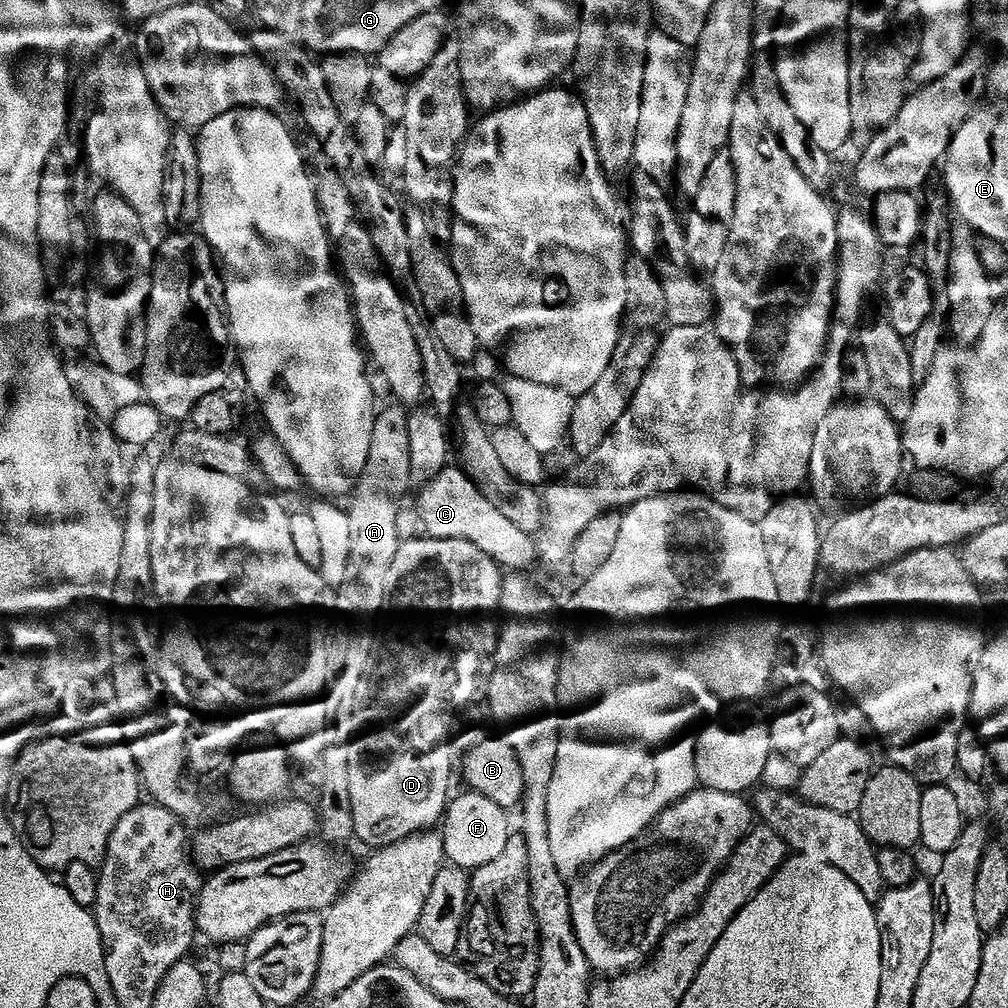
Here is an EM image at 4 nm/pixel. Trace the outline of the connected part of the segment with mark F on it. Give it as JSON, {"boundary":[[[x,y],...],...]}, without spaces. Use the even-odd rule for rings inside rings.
{"boundary":[[[464,790],[457,800],[455,797],[449,803],[442,821],[447,863],[453,868],[475,870],[486,866],[486,862],[494,862],[494,858],[502,854],[510,835],[508,816],[509,813],[502,806],[490,802],[490,798],[471,790]]]}

